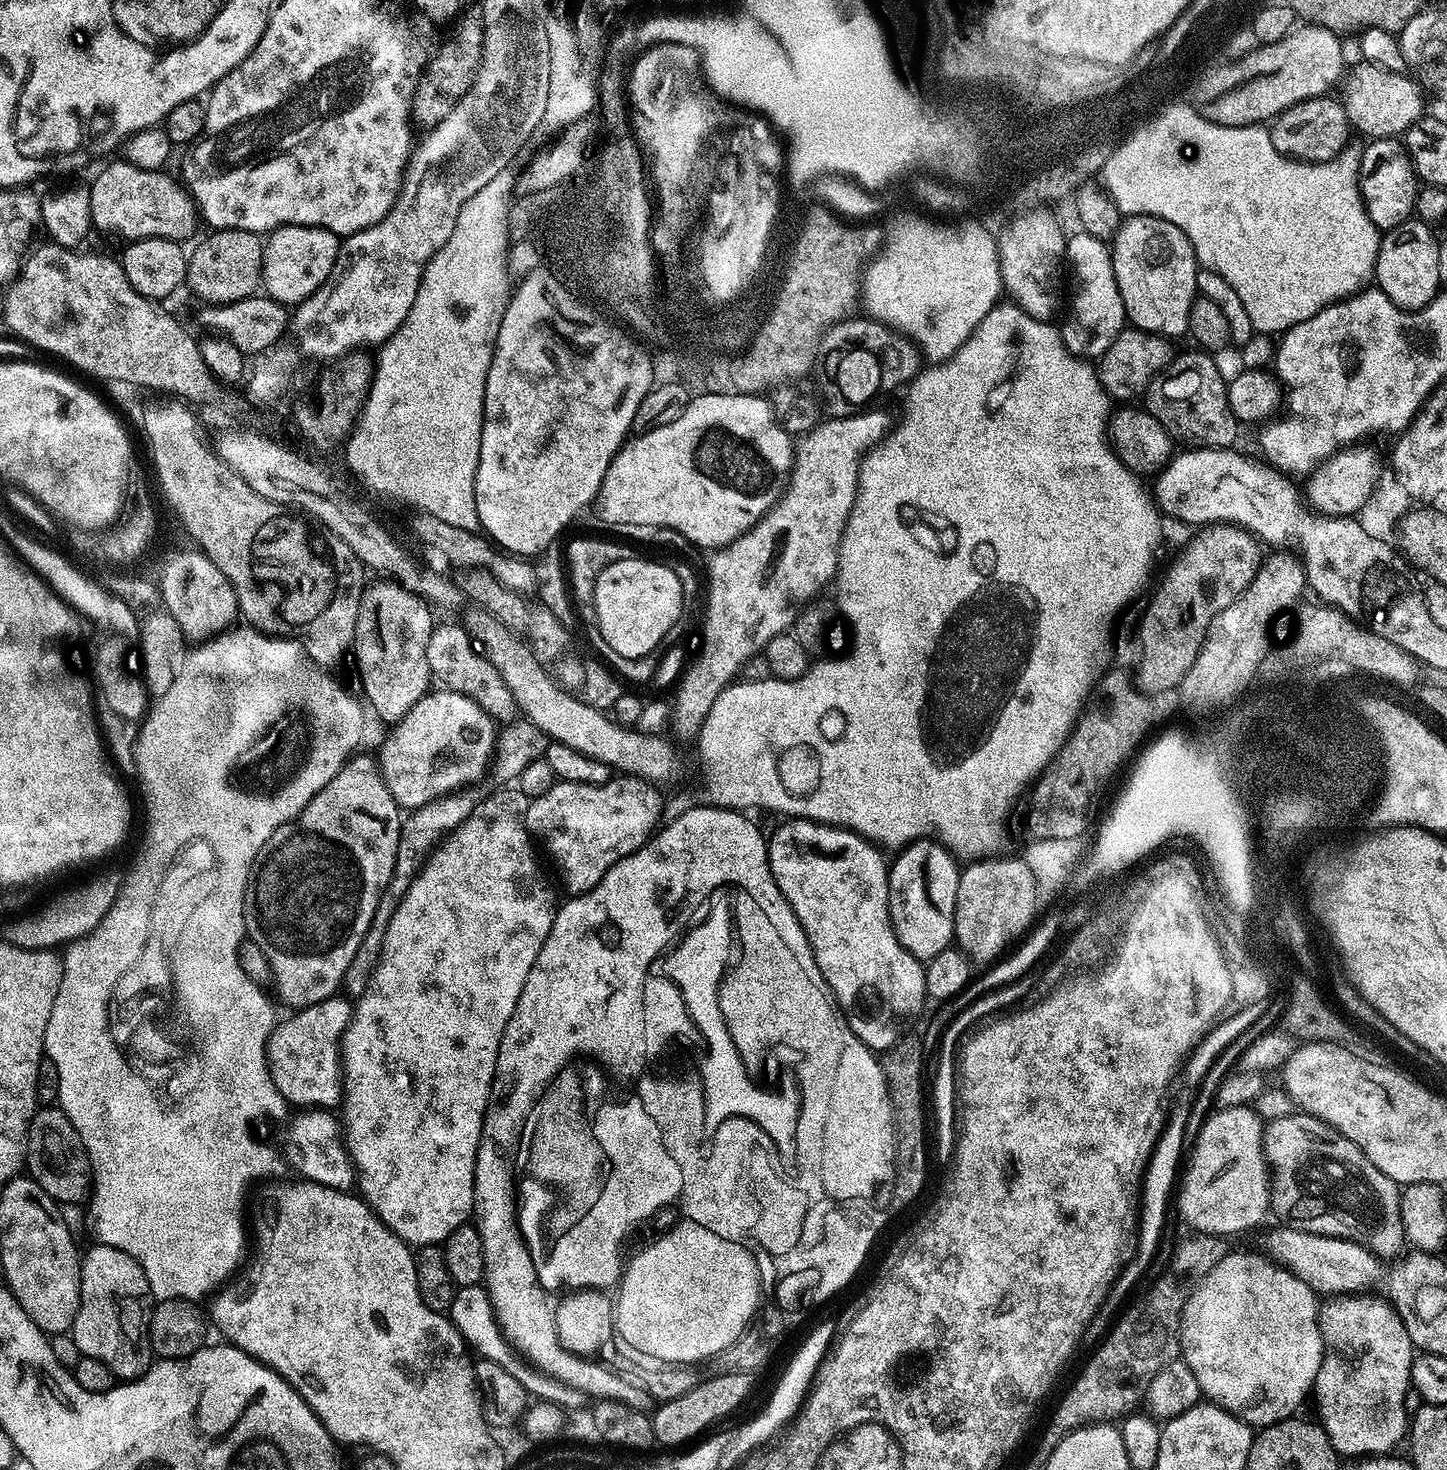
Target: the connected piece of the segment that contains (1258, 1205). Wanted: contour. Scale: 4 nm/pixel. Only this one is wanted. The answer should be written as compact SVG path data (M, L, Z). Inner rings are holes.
M1252 1106L1220 1108L1213 1111L1205 1120L1196 1143L1190 1148L1192 1161L1189 1162L1188 1169L1186 1169L1186 1164L1182 1172L1182 1179L1178 1184L1178 1189L1180 1188L1180 1216L1188 1223L1186 1225L1189 1229L1232 1238L1235 1232L1244 1232L1247 1228L1262 1223L1264 1215L1269 1215L1272 1185L1268 1159L1264 1156L1265 1129L1265 1121L1260 1119L1260 1115Z

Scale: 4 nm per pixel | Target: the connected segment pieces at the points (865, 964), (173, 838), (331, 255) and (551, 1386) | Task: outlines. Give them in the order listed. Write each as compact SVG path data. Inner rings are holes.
M799 818L789 819L773 836L767 837L768 841L768 865L770 874L778 886L778 890L786 898L790 910L798 918L806 938L810 942L810 950L814 954L814 962L818 962L818 970L822 970L822 978L830 986L836 1003L844 1014L845 1022L849 1024L850 1030L862 1040L866 1047L871 1048L877 1054L888 1051L900 1040L900 1037L909 1031L908 1023L924 1008L926 993L924 991L924 964L915 960L910 953L898 942L894 934L894 926L890 922L890 910L888 909L888 870L889 861L884 861L884 856L879 847L871 840L864 839L856 832L850 832L846 828L836 828L832 824L819 824L817 820L801 820Z
M237 626L229 627L227 630L221 632L219 635L212 637L210 640L197 643L195 646L189 647L183 653L182 659L179 661L176 669L176 677L174 682L170 682L170 690L166 690L166 694L155 697L154 703L149 707L142 723L139 725L136 733L134 761L136 760L136 772L140 775L140 784L144 787L144 796L148 799L148 841L144 844L144 849L140 852L140 864L136 864L132 868L132 873L127 873L126 879L121 886L120 896L110 908L109 912L105 914L104 919L100 922L93 932L88 933L81 940L75 940L68 944L63 949L62 959L64 961L64 969L62 970L62 986L58 986L58 998L54 998L54 1006L50 1009L50 1022L46 1022L46 1034L44 1035L44 1054L54 1067L60 1071L60 1100L58 1100L58 1107L63 1112L68 1113L70 1122L78 1130L78 1138L82 1138L82 1142L86 1146L86 1154L92 1162L92 1175L90 1177L90 1205L92 1204L92 1232L96 1235L95 1239L100 1242L107 1242L110 1246L115 1248L122 1248L129 1252L135 1260L140 1263L142 1270L148 1273L148 1291L156 1298L201 1298L200 1296L211 1297L214 1290L221 1287L222 1282L228 1282L237 1275L236 1264L243 1265L244 1260L244 1191L247 1190L248 1184L255 1182L259 1176L276 1176L280 1171L286 1168L285 1161L271 1148L268 1144L259 1144L258 1141L252 1137L252 1120L264 1120L269 1116L272 1120L280 1120L284 1116L284 1108L286 1109L286 1102L276 1094L276 1087L274 1082L268 1079L268 1039L272 1033L273 1028L278 1023L278 1015L272 1009L272 1004L268 1001L268 996L263 987L254 982L250 982L250 978L246 978L246 970L242 970L240 965L240 946L246 939L244 930L244 898L250 883L250 877L254 871L254 865L257 863L258 857L264 847L264 843L276 833L278 828L283 824L291 824L295 820L296 815L300 813L305 806L310 802L310 798L314 798L314 794L318 794L318 790L322 790L322 786L326 786L326 782L330 782L330 778L334 778L334 774L338 774L338 770L342 770L342 766L350 759L357 751L356 748L360 744L360 739L364 736L364 712L366 708L359 699L355 700L330 673L327 672L327 667L322 666L321 661L314 659L309 655L307 647L302 646L301 641L296 638L273 638L251 626L243 626L244 628L236 628ZM226 788L284 788L286 794L282 794L277 802L265 804L261 812L254 812L254 818L248 816L248 820L242 820L240 826L240 838L238 838L238 848L234 854L232 864L228 866L204 866L204 856L206 856L206 846L210 842L212 830L214 830L214 822L216 822L216 814L220 808L220 802L226 794Z
M286 224L275 232L267 233L264 240L263 291L279 304L301 304L326 282L340 253L341 243L341 237L330 230L311 228L305 224Z
M483 1285L457 1289L448 1317L460 1332L460 1336L463 1337L465 1343L471 1349L473 1347L481 1359L495 1362L498 1366L502 1367L502 1370L506 1371L506 1374L513 1375L531 1397L550 1401L552 1404L557 1404L565 1410L584 1407L584 1409L587 1409L589 1407L590 1397L584 1391L577 1387L572 1387L560 1379L554 1379L552 1376L532 1365L505 1338L504 1332L496 1320L496 1314L493 1312L492 1302L489 1300L487 1289Z

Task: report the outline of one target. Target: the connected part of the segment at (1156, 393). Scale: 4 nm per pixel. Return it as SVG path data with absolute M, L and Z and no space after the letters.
M1195 351L1184 352L1181 356L1180 353L1173 355L1172 361L1155 378L1149 380L1142 396L1143 407L1151 416L1158 418L1158 422L1162 422L1173 441L1180 443L1181 440L1184 443L1181 445L1194 448L1232 448L1235 445L1238 421L1230 410L1226 376L1220 373L1219 366L1212 361L1215 359L1209 353Z

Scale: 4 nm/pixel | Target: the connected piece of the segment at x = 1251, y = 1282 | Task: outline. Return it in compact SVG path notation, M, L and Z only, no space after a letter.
M1229 1251L1222 1262L1218 1262L1204 1279L1193 1288L1192 1293L1188 1296L1188 1301L1184 1307L1182 1316L1182 1326L1180 1327L1180 1351L1184 1363L1194 1370L1194 1376L1198 1378L1198 1384L1205 1401L1216 1404L1224 1408L1230 1414L1237 1416L1242 1422L1251 1425L1253 1429L1269 1428L1271 1424L1277 1424L1283 1420L1295 1417L1300 1408L1300 1403L1304 1399L1309 1399L1310 1393L1316 1387L1318 1370L1324 1361L1324 1339L1320 1333L1320 1306L1321 1301L1318 1299L1318 1293L1310 1286L1295 1276L1291 1269L1283 1264L1277 1263L1267 1255L1259 1256L1256 1252L1236 1252Z

